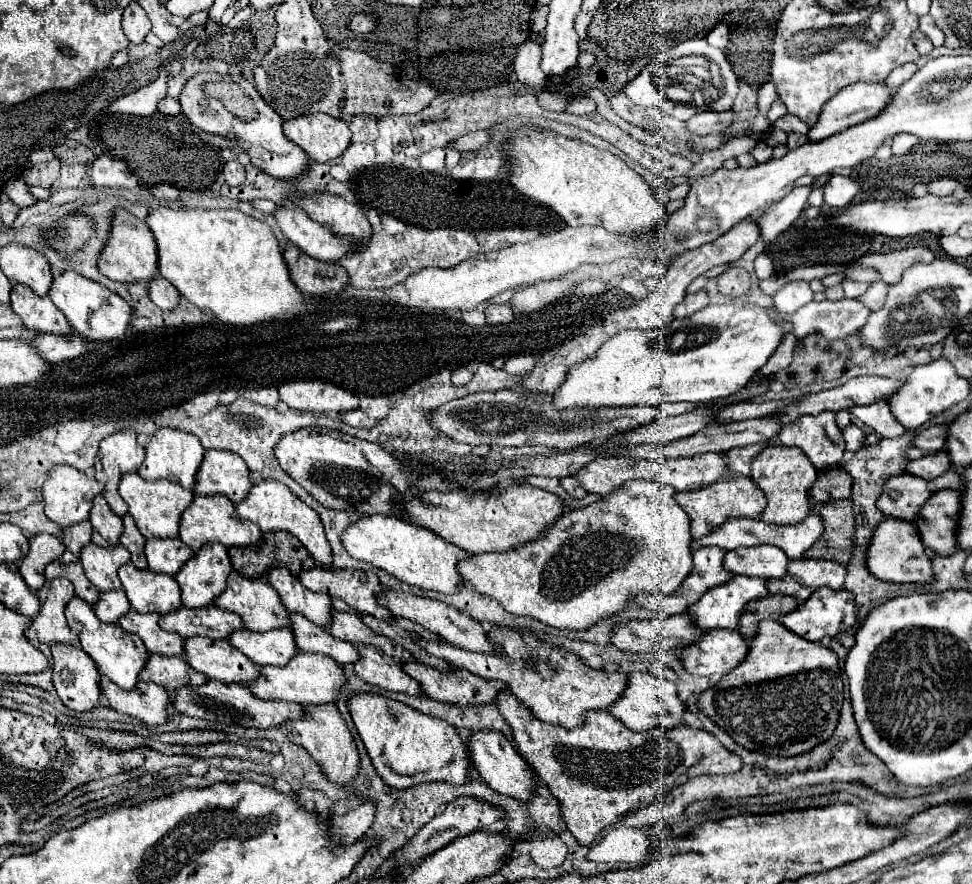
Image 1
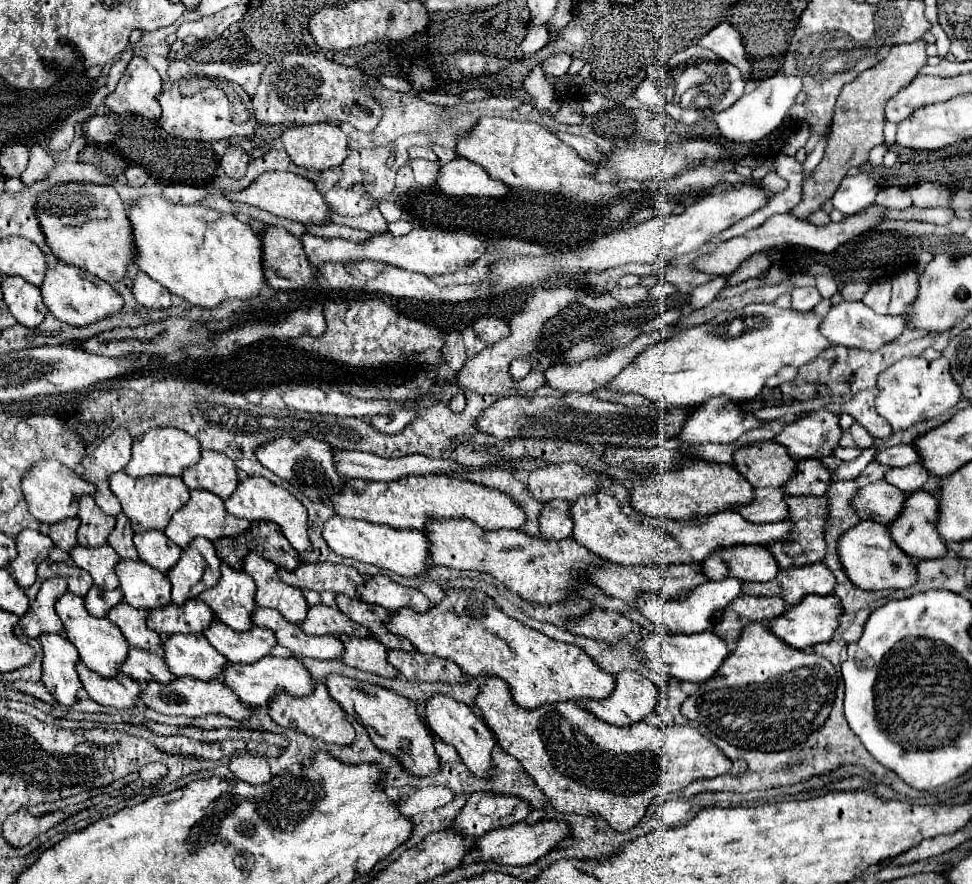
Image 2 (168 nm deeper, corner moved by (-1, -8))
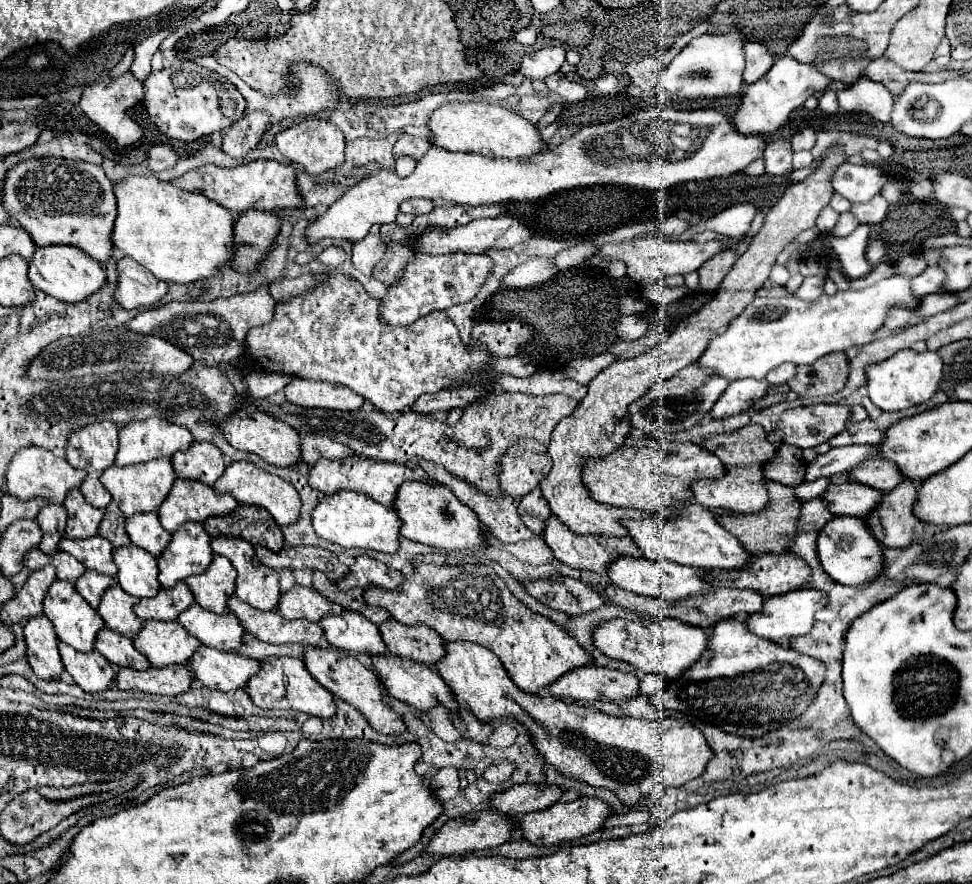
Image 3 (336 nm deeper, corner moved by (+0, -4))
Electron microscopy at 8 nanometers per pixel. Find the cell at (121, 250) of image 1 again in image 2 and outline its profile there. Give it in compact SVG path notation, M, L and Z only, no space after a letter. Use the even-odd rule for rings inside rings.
M92 182L56 184L40 192L36 204L36 218L40 220L44 240L58 260L88 270L108 284L116 284L126 276L126 266L134 258L134 238L130 234L126 206L114 186Z

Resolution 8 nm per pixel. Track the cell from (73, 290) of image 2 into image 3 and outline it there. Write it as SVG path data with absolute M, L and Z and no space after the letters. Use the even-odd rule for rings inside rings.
M47 246L47 248L37 248L33 260L29 262L29 280L37 290L61 302L73 304L73 302L83 302L85 298L101 290L101 286L105 286L107 282L107 276L103 268L85 252L73 246Z

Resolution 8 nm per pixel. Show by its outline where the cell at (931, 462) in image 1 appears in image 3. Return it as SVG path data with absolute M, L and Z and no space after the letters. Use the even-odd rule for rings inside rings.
M877 458L877 460L865 462L857 468L853 468L853 472L851 472L851 482L867 484L867 486L873 486L883 492L893 490L903 480L905 480L905 476L901 474L901 470L897 470L897 464L889 462L887 458Z

